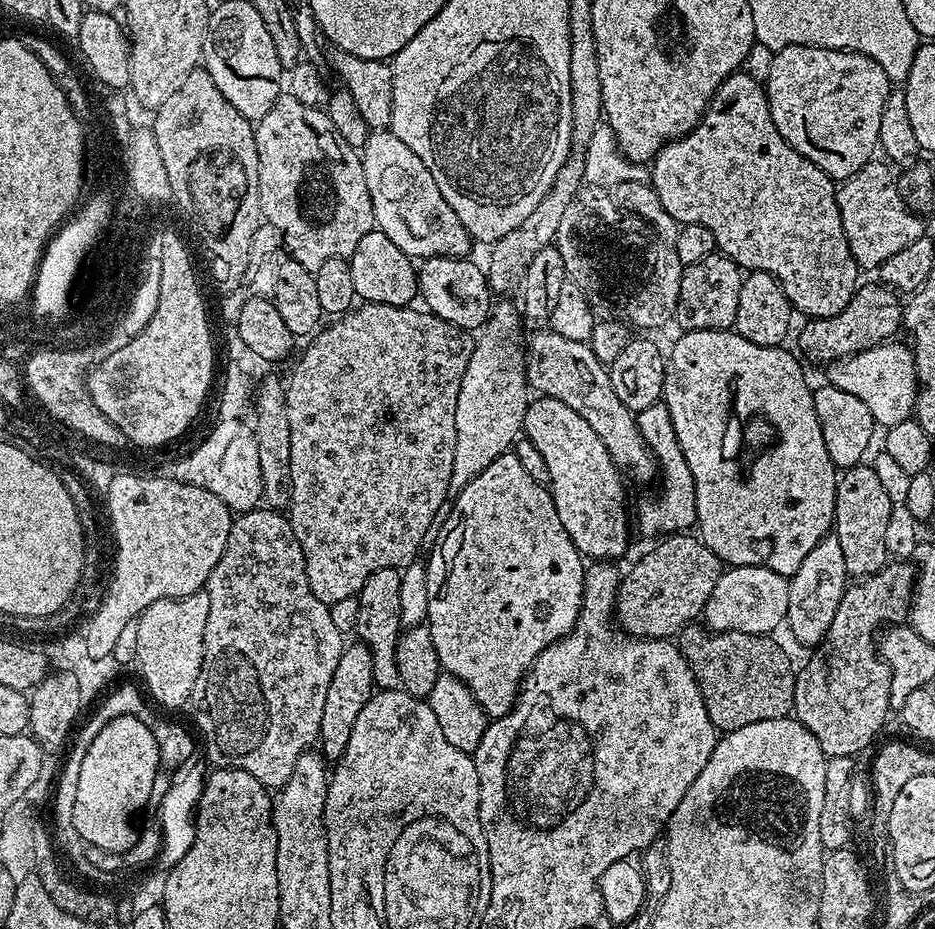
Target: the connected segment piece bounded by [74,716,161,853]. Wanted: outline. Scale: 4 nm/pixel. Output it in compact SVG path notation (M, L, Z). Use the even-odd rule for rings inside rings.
M114 718L106 722L106 726L98 730L98 738L90 742L86 758L82 758L82 770L78 770L78 794L74 794L74 804L112 806L112 798L116 798L116 852L128 851L136 843L135 812L142 811L144 803L151 798L156 774L160 771L158 742L154 742L154 734L150 734L147 724L138 718Z

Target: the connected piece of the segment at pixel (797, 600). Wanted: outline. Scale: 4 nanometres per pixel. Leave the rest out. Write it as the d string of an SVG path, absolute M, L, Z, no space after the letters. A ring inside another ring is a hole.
M829 534L818 542L818 546L814 546L814 550L810 550L810 554L806 554L802 566L798 566L798 570L788 581L790 606L786 628L792 631L792 636L798 643L819 645L830 630L830 622L834 622L838 602L842 602L849 580L842 558L842 546L834 534Z

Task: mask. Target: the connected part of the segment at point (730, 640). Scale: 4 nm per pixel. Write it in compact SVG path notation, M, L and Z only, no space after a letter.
M689 626L679 633L678 647L680 653L686 658L686 662L692 668L692 673L696 675L698 686L702 690L702 698L706 702L706 714L710 714L710 722L714 725L717 733L733 732L734 730L742 730L742 726L750 726L753 722L770 722L774 718L782 718L783 716L791 717L794 712L794 686L798 675L797 669L792 669L792 660L784 653L784 648L778 641L772 640L771 635L765 634L742 634L741 632L713 632L707 627Z

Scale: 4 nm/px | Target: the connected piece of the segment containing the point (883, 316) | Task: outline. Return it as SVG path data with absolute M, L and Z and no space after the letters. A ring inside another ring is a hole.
M883 282L876 284L861 283L856 289L856 293L850 298L846 310L842 310L833 316L822 316L812 318L807 321L808 325L800 332L800 348L809 356L810 359L816 360L821 356L824 362L835 362L845 356L852 356L862 350L870 350L879 344L887 344L893 339L892 336L896 331L901 331L902 321L904 318L905 305L896 289L888 287Z

